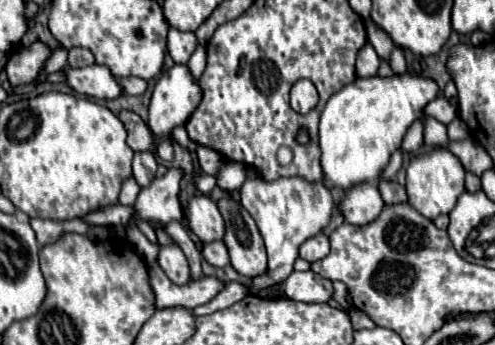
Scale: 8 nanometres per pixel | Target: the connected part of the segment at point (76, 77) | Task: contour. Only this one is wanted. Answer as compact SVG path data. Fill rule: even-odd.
M91 65L83 69L67 69L67 85L77 93L95 97L95 99L117 99L123 95L123 87L119 79L105 65Z

